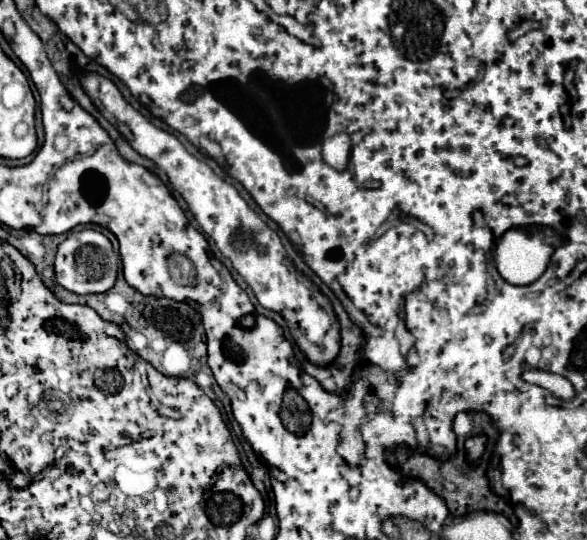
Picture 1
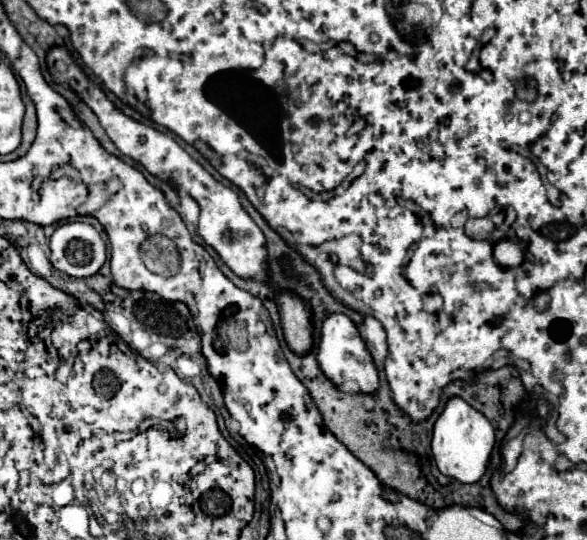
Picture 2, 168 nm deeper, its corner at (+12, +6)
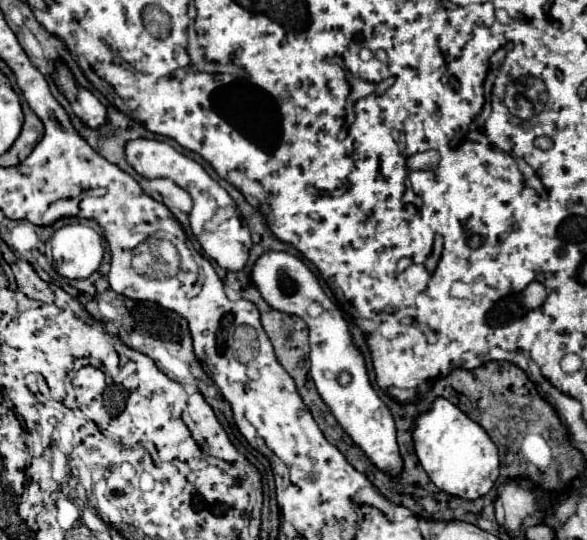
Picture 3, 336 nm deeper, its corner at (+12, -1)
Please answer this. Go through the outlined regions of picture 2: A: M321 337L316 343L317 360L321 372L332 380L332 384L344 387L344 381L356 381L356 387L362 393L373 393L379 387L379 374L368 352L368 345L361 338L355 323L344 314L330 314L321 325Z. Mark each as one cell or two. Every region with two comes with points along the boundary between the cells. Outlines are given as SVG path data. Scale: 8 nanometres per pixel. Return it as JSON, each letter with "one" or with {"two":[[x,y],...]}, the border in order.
{"A":"one"}

